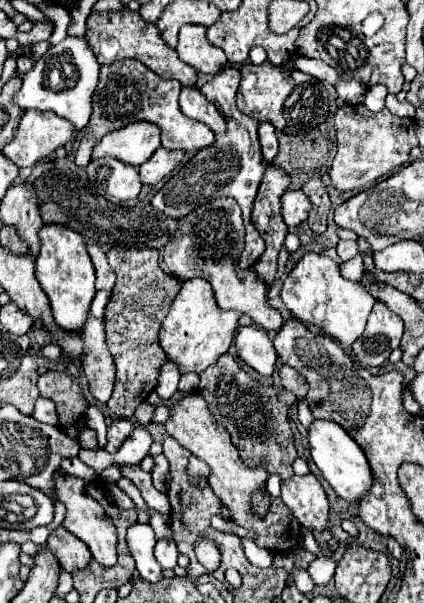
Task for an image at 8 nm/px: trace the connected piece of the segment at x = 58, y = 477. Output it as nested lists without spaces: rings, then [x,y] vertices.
[[[56,471],[54,473],[54,499],[66,507],[66,517],[64,517],[62,525],[88,545],[94,561],[98,561],[104,567],[110,567],[118,559],[118,555],[116,555],[116,543],[118,543],[116,541],[116,527],[112,523],[112,519],[104,513],[102,505],[98,505],[98,501],[94,501],[90,495],[84,493],[86,485],[88,483],[80,477],[62,475],[60,471]]]

